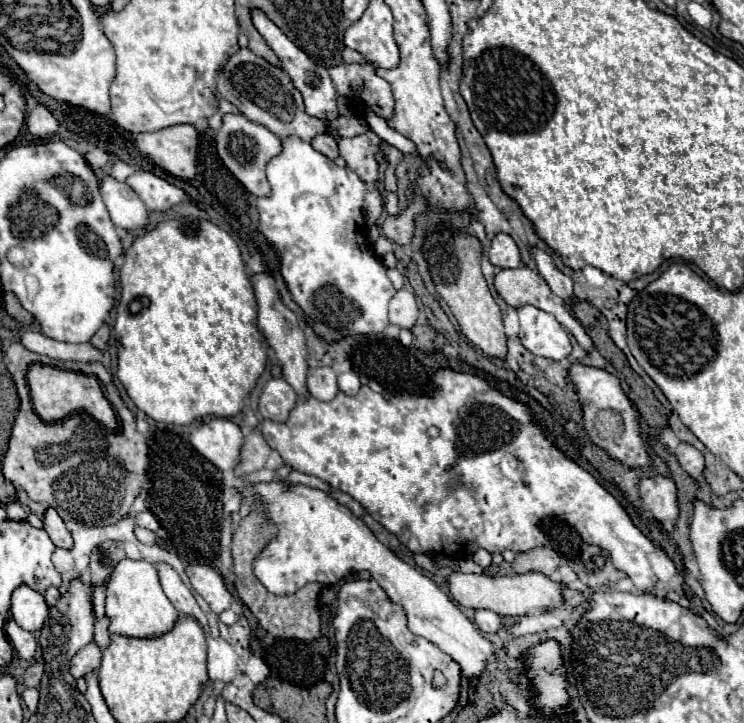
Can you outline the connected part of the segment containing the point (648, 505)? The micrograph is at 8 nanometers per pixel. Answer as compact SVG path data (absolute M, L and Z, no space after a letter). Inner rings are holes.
M650 476L640 480L640 496L644 510L648 510L658 524L676 524L678 520L678 496L676 484L666 476Z

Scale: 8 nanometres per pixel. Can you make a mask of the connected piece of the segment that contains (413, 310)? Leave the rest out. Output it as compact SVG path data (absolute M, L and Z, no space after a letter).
M406 288L398 290L390 302L390 324L402 330L410 330L412 326L416 326L416 320L418 320L416 296Z

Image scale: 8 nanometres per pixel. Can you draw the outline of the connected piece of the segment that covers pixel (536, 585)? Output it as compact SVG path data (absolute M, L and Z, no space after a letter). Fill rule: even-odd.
M452 572L448 576L448 588L452 598L464 608L484 608L500 616L524 616L536 610L560 610L564 606L564 588L540 572L516 574L516 576L486 576Z

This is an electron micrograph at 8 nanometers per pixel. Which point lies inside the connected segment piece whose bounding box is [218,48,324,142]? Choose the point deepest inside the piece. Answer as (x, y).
(265, 94)

